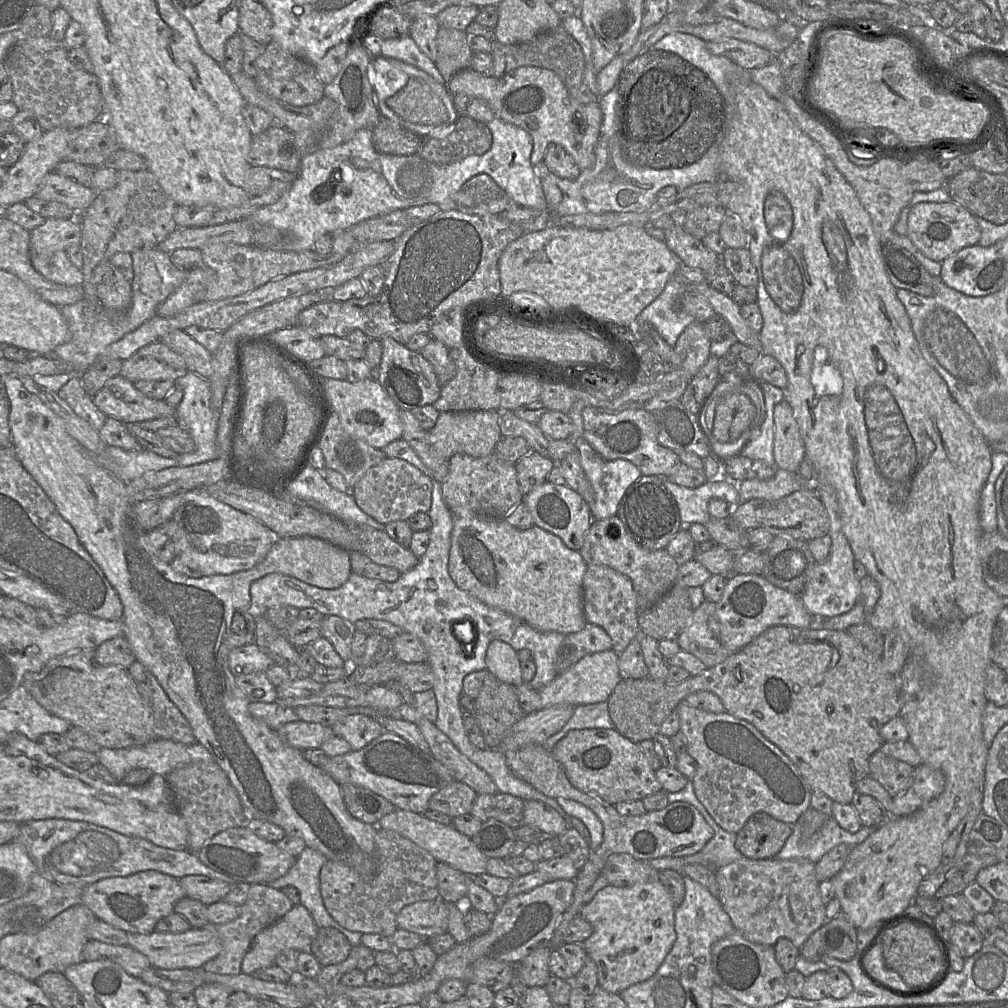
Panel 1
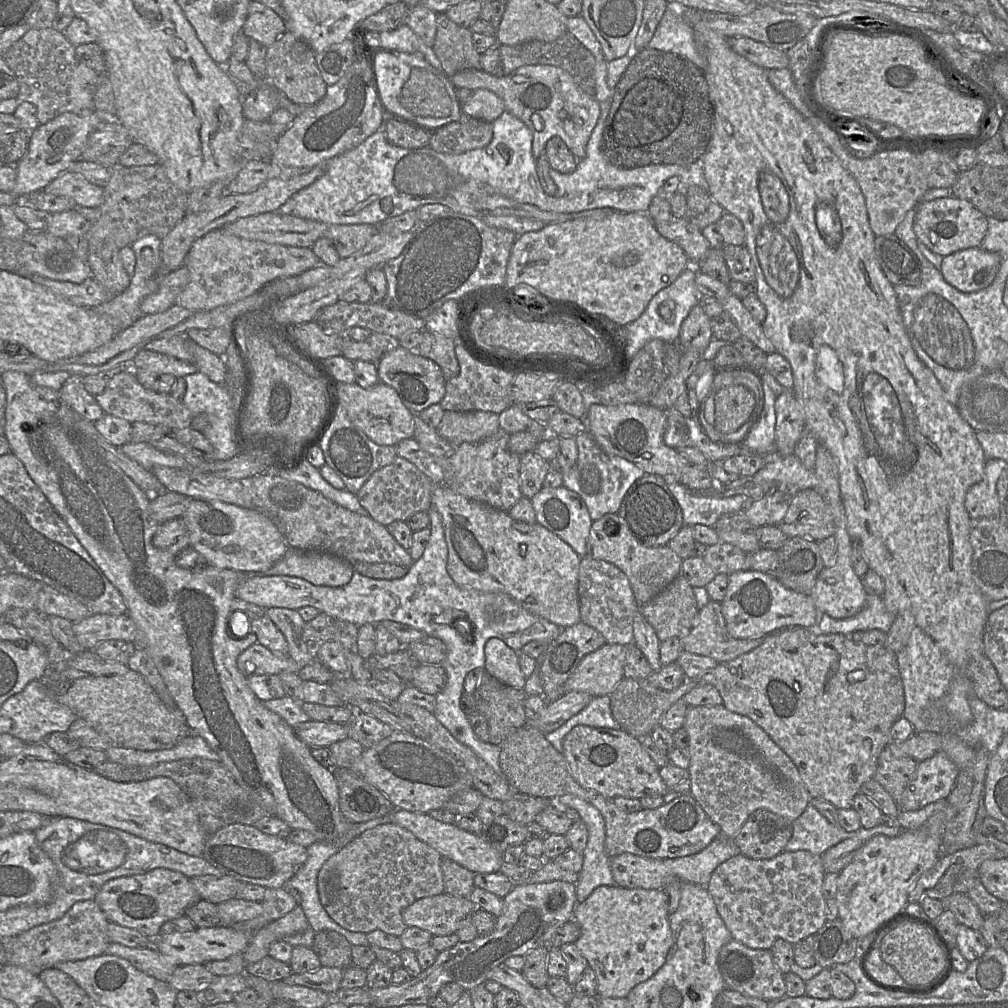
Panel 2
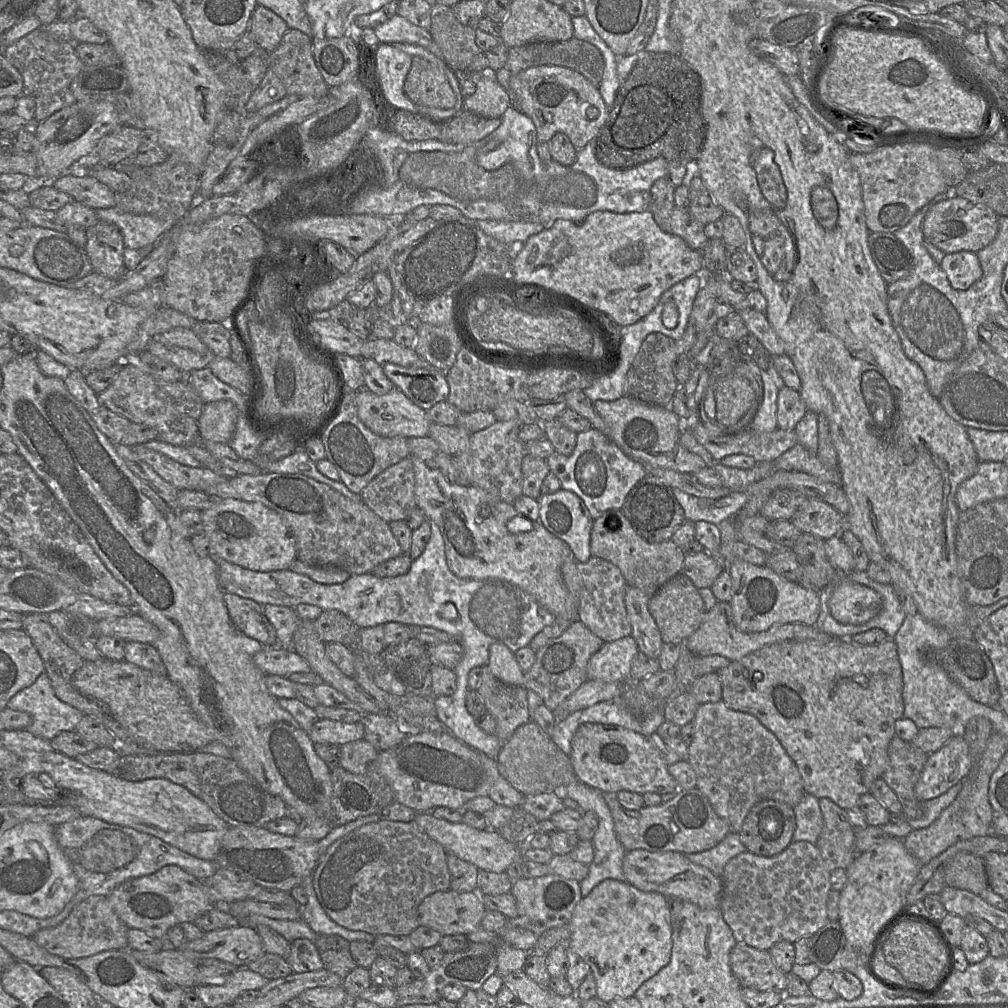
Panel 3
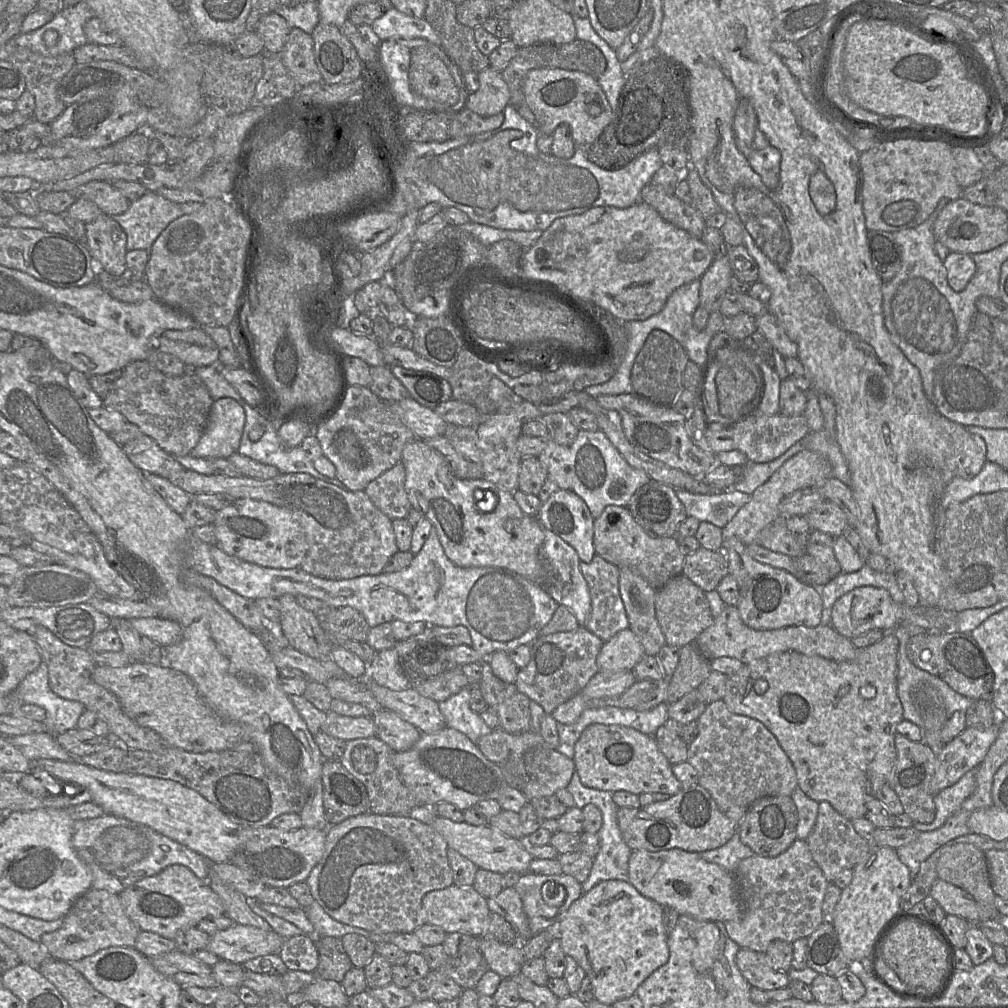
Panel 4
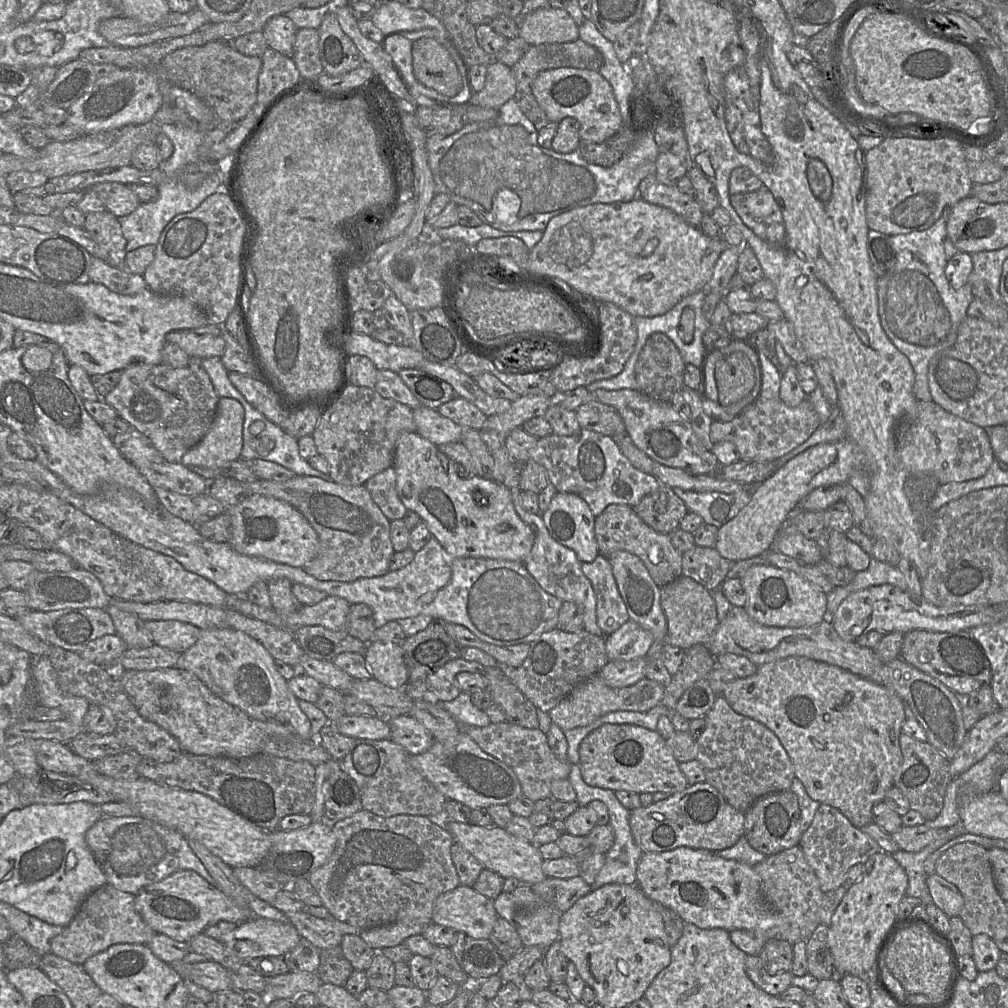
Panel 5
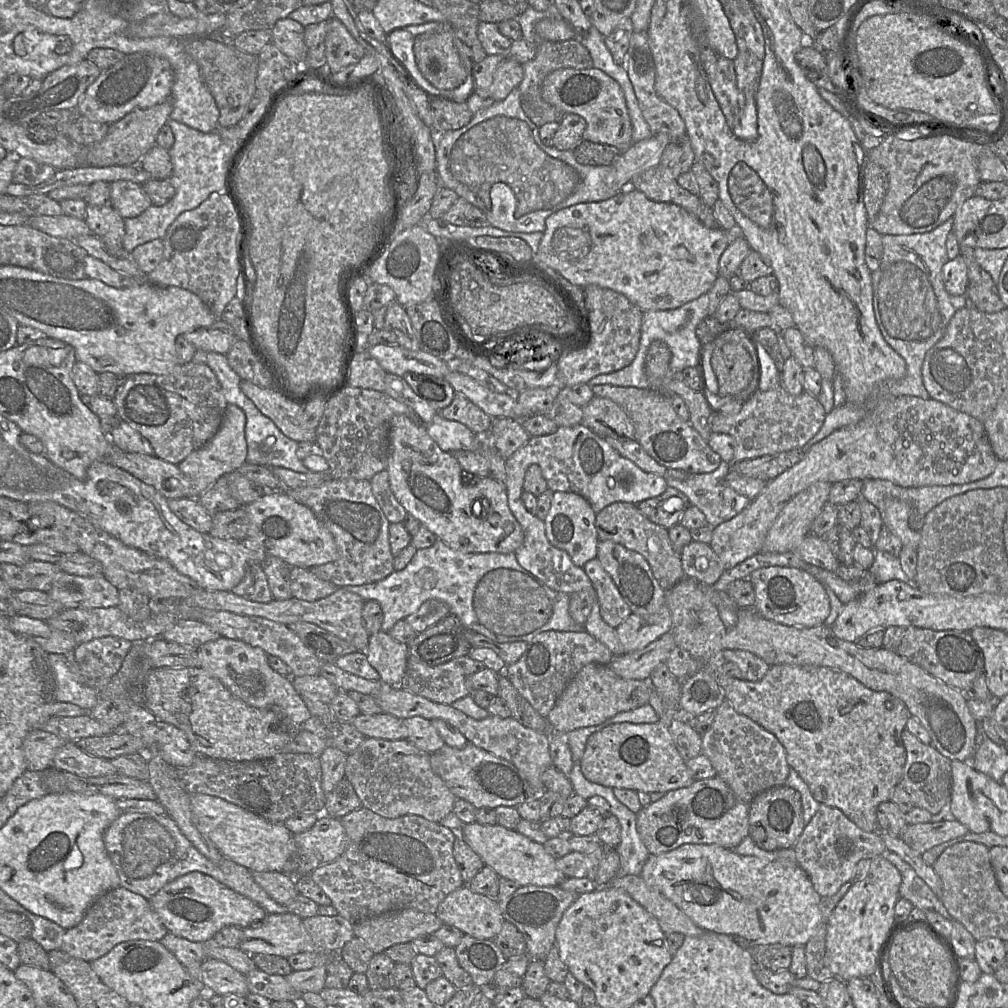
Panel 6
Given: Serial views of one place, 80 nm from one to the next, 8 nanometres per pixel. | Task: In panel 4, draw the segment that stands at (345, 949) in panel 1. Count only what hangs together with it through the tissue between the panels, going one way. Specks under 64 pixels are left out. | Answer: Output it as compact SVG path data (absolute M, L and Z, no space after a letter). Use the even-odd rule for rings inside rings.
M314 932L314 942L318 951L316 977L341 983L346 973L353 967L341 939L330 936L315 937Z

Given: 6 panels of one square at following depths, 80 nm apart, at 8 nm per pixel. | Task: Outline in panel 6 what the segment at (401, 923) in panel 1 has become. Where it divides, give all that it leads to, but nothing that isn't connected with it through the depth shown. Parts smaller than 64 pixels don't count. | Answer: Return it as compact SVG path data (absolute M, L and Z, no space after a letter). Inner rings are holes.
M466 884L439 904L436 915L444 924L477 939L493 940L504 922L498 899L475 893Z

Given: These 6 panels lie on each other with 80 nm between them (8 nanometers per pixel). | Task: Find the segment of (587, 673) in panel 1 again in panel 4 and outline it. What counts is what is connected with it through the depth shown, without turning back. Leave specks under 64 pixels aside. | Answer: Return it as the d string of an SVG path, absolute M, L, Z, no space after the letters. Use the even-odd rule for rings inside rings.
M626 628L604 642L596 662L598 670L603 672L633 670L644 655L637 636L630 628Z

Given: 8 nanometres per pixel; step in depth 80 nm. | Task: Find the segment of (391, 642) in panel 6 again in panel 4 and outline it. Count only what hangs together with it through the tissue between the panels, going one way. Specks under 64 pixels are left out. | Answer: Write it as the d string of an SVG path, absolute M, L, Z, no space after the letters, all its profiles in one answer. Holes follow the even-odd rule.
M394 648L378 651L368 668L369 677L390 690L400 691L409 686L409 680L399 664Z

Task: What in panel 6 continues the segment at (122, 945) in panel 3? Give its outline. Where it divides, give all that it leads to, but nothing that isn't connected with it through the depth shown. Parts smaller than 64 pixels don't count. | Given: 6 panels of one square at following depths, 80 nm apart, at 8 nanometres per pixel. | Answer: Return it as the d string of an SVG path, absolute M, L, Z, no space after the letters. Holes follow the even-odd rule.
M123 887L98 897L86 911L82 921L66 930L61 950L72 957L93 962L109 953L116 945L130 940L160 941L168 934L149 900Z

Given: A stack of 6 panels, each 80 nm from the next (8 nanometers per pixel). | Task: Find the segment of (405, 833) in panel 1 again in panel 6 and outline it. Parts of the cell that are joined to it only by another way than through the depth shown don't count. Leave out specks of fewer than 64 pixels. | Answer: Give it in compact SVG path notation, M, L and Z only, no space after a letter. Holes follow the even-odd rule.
M473 822L464 824L463 838L470 848L481 857L486 866L493 869L500 878L509 879L519 886L559 886L566 878L557 869L555 859L545 851L543 844L537 843L515 830L507 829L499 824L481 825Z

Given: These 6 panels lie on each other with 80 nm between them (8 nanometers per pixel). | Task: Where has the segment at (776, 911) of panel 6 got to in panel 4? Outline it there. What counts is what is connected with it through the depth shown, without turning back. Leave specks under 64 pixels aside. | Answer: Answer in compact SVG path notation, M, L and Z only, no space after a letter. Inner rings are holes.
M679 848L651 852L633 850L628 862L630 884L644 897L662 907L670 907L679 915L698 921L726 922L738 919L742 902L733 873L704 860L699 853Z

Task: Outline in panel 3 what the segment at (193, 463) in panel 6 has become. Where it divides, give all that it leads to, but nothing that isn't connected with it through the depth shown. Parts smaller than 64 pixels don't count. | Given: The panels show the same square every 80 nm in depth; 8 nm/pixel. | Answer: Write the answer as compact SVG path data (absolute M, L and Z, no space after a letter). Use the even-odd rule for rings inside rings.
M229 400L206 403L198 419L199 443L229 443L238 418L238 409Z

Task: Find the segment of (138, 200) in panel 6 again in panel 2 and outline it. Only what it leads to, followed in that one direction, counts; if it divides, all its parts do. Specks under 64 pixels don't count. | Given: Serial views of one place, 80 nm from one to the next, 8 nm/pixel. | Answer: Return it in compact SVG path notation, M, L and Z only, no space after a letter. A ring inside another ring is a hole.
M67 171L59 175L44 191L73 199L77 206L98 208L104 203L104 189L88 182L81 174Z

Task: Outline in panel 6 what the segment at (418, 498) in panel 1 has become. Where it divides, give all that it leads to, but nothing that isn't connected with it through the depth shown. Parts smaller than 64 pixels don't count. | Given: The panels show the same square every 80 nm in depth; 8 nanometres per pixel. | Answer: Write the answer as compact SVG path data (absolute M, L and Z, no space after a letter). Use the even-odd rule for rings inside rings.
M387 470L376 473L370 483L372 493L390 524L403 522L408 513L397 501L390 488Z

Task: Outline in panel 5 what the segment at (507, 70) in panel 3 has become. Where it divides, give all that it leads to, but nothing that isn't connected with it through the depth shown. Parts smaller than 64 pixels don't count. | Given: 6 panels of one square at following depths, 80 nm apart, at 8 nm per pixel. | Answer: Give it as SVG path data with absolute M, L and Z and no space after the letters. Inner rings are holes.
M576 39L566 43L544 43L530 45L526 53L511 67L516 79L516 92L514 99L522 113L534 124L537 131L552 123L539 106L532 92L532 83L537 75L546 70L556 68L578 68L599 72L604 63L603 54L594 46Z

